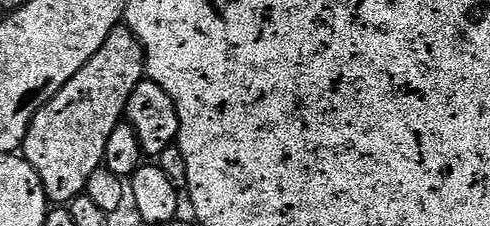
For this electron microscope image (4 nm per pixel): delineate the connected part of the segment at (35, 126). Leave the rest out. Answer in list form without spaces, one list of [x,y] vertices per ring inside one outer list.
[[[119,26],[112,30],[112,34],[108,34],[104,46],[100,46],[100,50],[92,54],[87,64],[32,118],[20,152],[30,163],[32,170],[36,170],[51,205],[69,206],[77,196],[85,193],[88,178],[92,178],[92,174],[103,167],[104,146],[108,146],[108,137],[112,130],[123,123],[126,103],[132,90],[136,90],[136,86],[145,76],[146,55],[142,43],[130,28]]]

